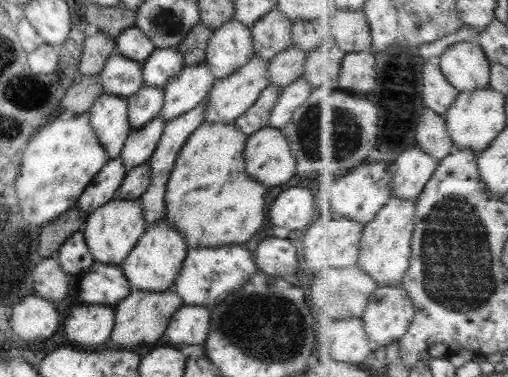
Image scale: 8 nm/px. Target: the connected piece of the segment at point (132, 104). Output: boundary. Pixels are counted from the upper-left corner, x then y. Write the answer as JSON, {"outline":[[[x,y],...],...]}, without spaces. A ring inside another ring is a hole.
{"outline":[[[141,86],[134,95],[126,99],[127,117],[130,129],[142,127],[146,121],[154,119],[162,109],[163,89]]]}

